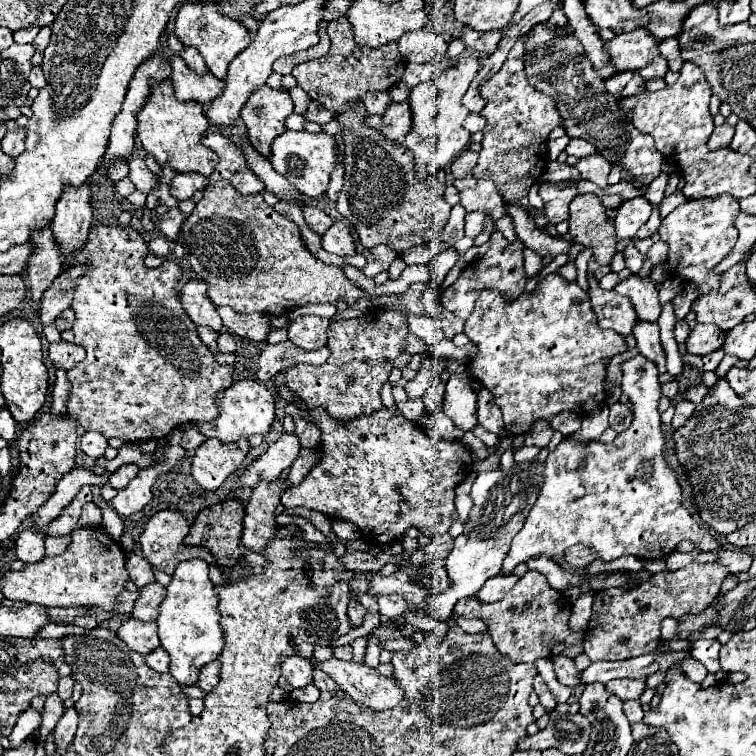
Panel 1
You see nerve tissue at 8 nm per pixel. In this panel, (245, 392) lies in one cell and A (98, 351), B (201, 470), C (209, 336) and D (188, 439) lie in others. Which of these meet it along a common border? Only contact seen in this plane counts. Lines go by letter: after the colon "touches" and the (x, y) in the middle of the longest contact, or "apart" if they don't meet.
A: touches (216, 405)
B: touches (222, 440)
C: apart
D: touches (200, 430)

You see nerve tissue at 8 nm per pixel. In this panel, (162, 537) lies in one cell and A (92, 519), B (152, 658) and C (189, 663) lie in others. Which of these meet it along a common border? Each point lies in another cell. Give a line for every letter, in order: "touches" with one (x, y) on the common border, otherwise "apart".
A: apart
B: apart
C: touches (188, 560)

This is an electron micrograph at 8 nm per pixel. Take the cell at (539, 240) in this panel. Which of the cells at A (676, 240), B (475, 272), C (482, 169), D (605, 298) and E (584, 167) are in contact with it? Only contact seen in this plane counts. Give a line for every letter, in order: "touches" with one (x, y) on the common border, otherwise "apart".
A: apart
B: touches (521, 242)
C: touches (519, 206)
D: apart
E: apart

